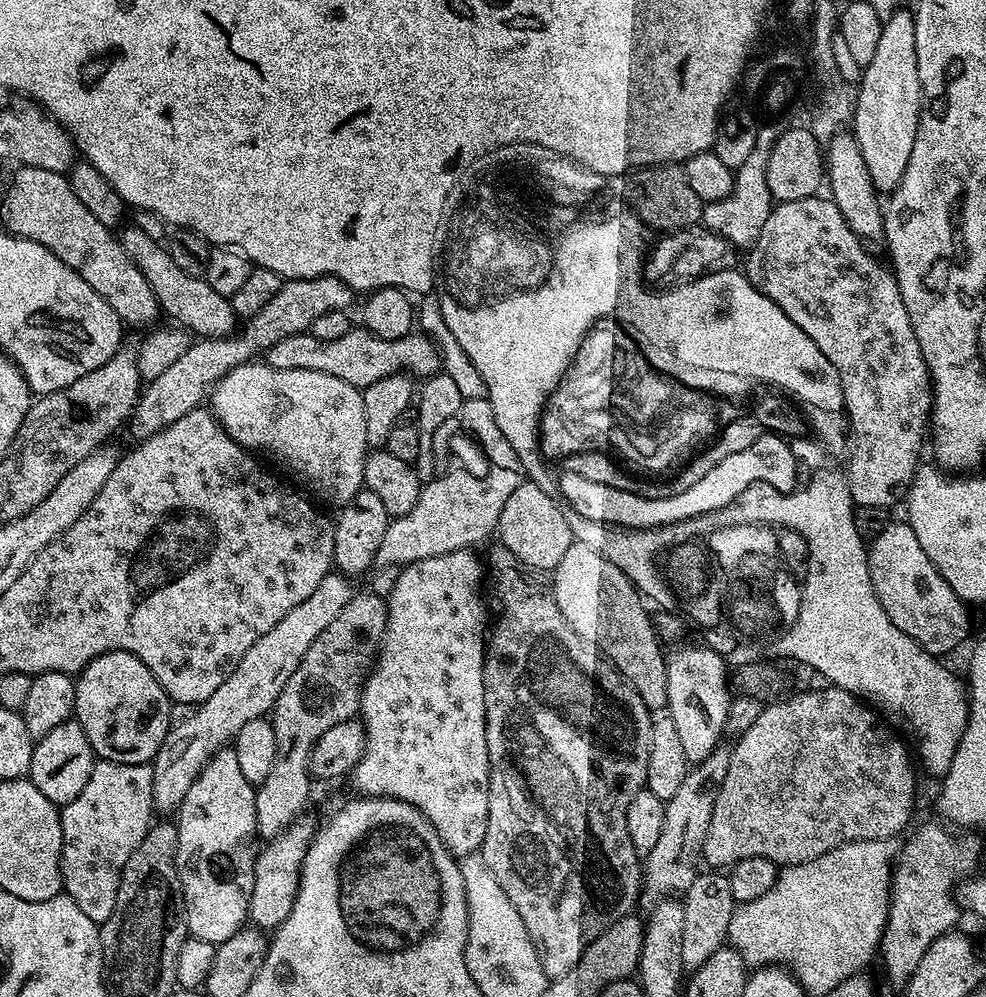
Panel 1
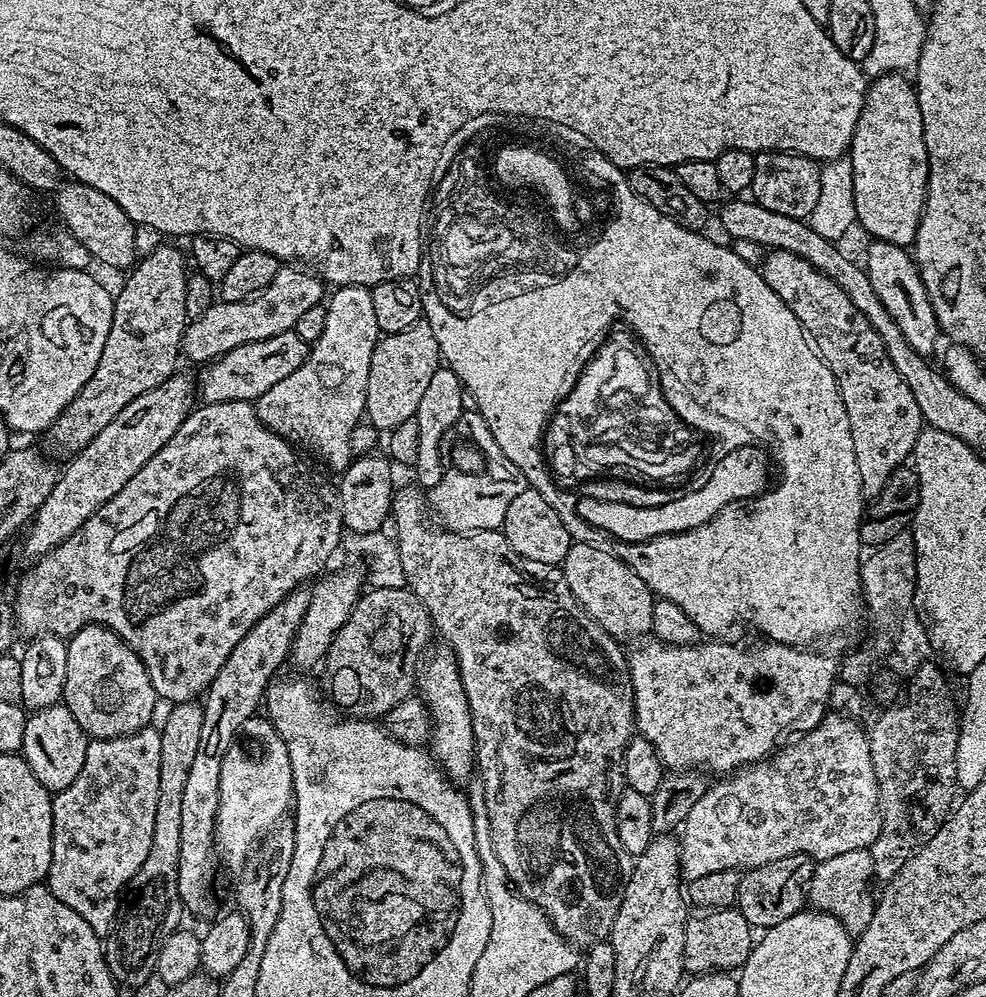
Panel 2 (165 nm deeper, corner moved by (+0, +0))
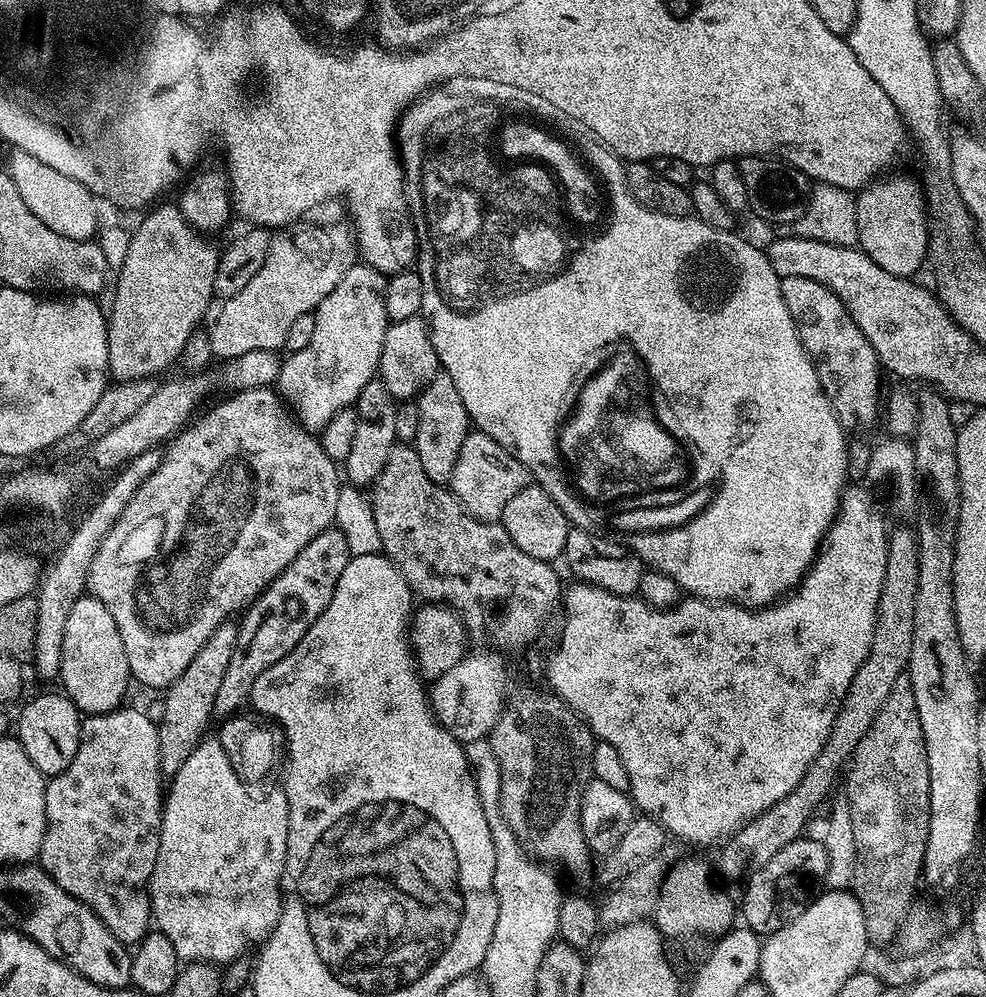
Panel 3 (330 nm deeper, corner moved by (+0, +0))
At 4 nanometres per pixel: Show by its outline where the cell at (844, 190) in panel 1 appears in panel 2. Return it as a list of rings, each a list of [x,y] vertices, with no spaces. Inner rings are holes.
[[[881,240],[869,243],[869,245],[868,253],[865,254],[864,260],[862,259],[862,267],[864,273],[870,278],[870,283],[874,285],[874,291],[878,294],[882,306],[886,306],[898,330],[902,330],[904,341],[918,354],[931,357],[936,343],[942,340],[942,333],[911,251]]]

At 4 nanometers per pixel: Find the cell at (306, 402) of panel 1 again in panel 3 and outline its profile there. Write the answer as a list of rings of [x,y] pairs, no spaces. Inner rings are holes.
[[[358,262],[342,274],[342,282],[316,307],[310,346],[291,353],[281,363],[275,387],[300,425],[313,434],[324,429],[338,410],[353,407],[358,394],[362,394],[362,386],[377,375],[372,369],[372,344],[368,344],[368,336],[352,336],[352,288],[348,288],[348,276],[354,276],[356,284],[372,284],[368,280],[369,269],[368,264]]]

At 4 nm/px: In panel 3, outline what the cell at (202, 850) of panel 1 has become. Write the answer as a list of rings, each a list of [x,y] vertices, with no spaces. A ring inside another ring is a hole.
[[[335,526],[322,530],[322,534],[307,544],[302,554],[298,554],[298,558],[294,558],[294,562],[290,562],[290,566],[286,566],[286,570],[282,570],[282,574],[278,574],[278,578],[248,605],[242,616],[244,621],[238,624],[240,633],[230,666],[226,666],[218,698],[214,698],[217,717],[231,717],[243,704],[247,705],[258,674],[270,670],[274,662],[282,662],[282,658],[302,642],[322,610],[330,606],[334,586],[338,586],[338,578],[342,578],[342,570],[346,570],[349,559],[346,537]]]

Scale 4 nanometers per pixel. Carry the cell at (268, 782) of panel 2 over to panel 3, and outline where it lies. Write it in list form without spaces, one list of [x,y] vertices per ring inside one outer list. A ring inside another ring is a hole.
[[[216,738],[201,740],[194,754],[190,754],[190,758],[182,762],[182,770],[178,770],[178,774],[171,777],[167,785],[164,797],[164,817],[160,820],[158,858],[154,862],[154,870],[148,883],[148,898],[152,902],[152,919],[155,927],[162,934],[166,934],[166,938],[170,938],[170,942],[174,944],[176,956],[181,962],[199,962],[217,966],[233,964],[236,960],[247,957],[249,955],[247,952],[252,947],[255,949],[263,945],[264,941],[272,935],[280,918],[280,909],[284,906],[282,881],[288,849],[288,806],[284,802],[276,805],[248,802],[248,798],[244,798],[242,794],[244,790],[240,784],[237,784],[236,776],[232,775],[232,766],[227,758],[226,750]]]

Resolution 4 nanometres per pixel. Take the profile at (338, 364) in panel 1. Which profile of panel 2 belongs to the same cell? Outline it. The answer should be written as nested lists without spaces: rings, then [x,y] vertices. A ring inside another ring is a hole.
[[[293,330],[274,334],[274,338],[262,338],[262,342],[246,342],[246,346],[234,346],[226,354],[211,361],[198,376],[198,396],[205,404],[218,402],[254,402],[270,386],[282,382],[289,374],[294,374],[302,362],[308,360],[310,346]]]

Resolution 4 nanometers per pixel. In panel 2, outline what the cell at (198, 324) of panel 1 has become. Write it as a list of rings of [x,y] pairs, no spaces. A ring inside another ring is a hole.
[[[69,179],[61,183],[54,193],[56,199],[56,216],[61,220],[63,227],[90,253],[93,261],[98,265],[105,264],[108,268],[124,268],[128,270],[135,265],[138,259],[136,252],[137,225],[114,202],[114,198],[106,198],[102,190],[94,190],[94,186],[79,184],[77,180]]]

